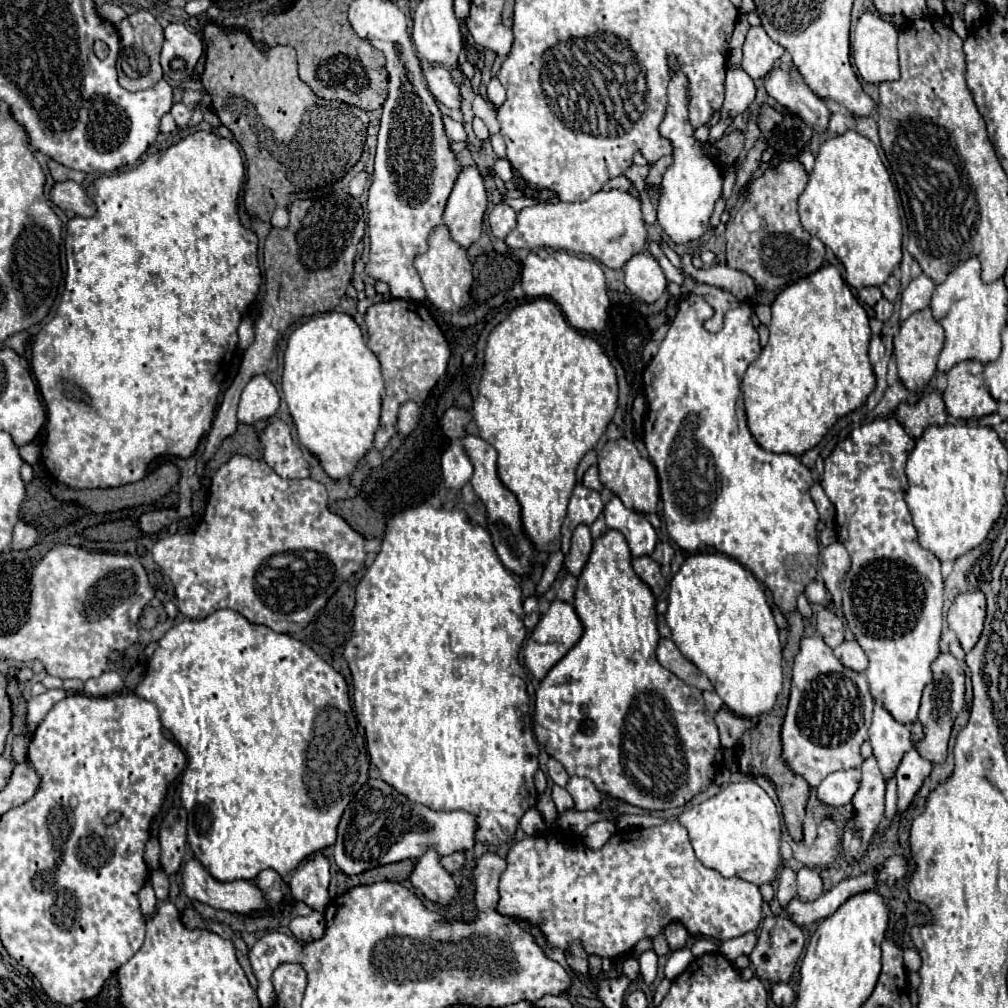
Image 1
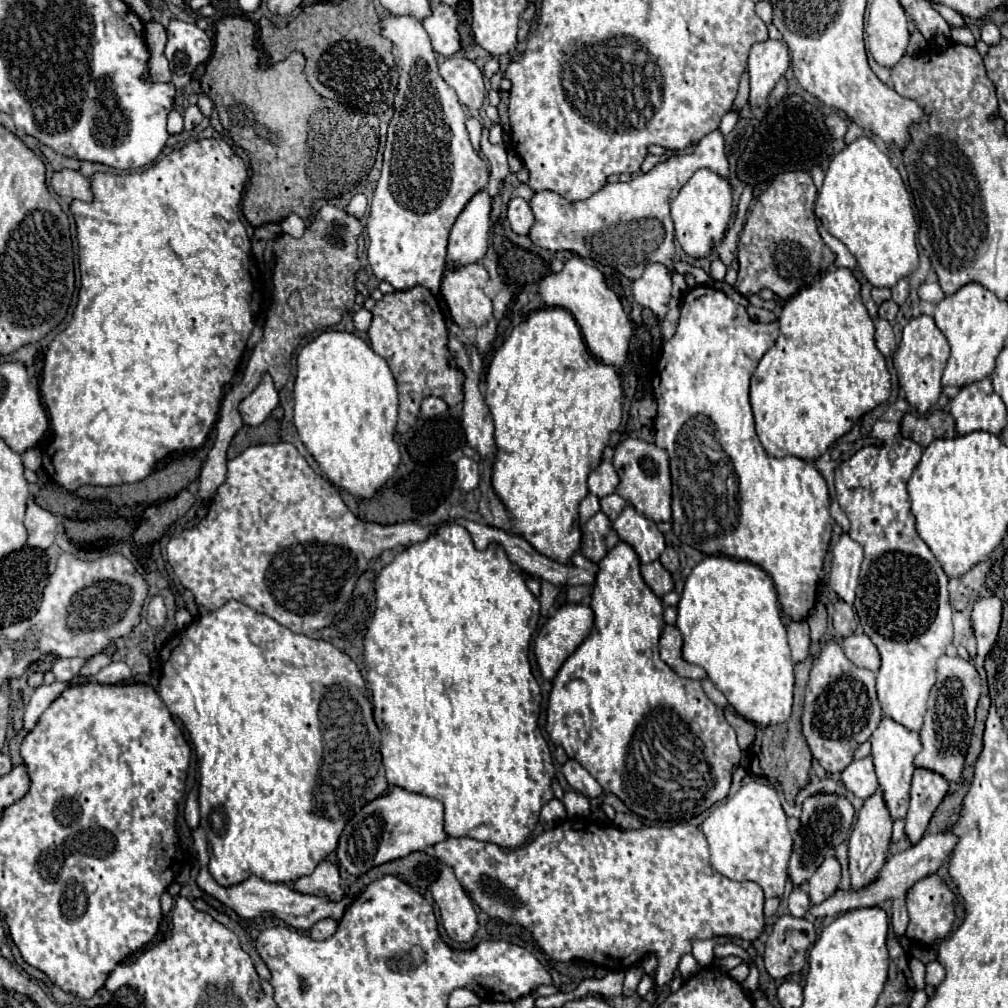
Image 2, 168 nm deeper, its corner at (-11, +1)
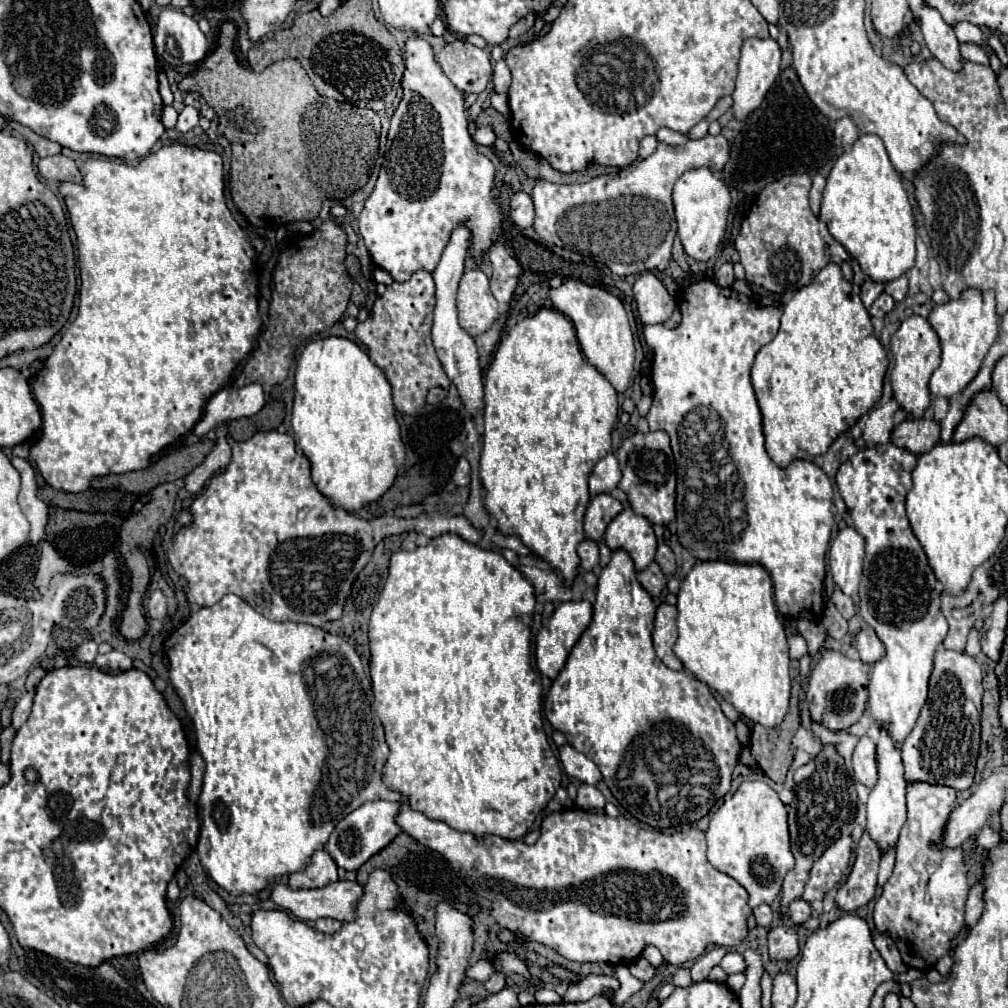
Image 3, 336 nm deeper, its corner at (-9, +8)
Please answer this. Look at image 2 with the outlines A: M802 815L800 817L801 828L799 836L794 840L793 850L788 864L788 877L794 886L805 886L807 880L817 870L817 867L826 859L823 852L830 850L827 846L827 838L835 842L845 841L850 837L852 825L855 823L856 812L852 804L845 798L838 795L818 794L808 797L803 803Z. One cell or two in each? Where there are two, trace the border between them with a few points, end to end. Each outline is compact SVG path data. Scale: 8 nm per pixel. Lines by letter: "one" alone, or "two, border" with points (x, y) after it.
A: one

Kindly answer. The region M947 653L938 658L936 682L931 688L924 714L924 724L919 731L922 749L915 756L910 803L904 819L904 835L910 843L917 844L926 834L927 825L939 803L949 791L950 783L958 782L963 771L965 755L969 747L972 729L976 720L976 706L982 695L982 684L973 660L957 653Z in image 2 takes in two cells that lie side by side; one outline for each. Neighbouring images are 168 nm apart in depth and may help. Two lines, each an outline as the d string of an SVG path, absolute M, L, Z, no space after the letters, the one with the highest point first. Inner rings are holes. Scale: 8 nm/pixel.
M947 653L938 658L936 682L931 688L924 714L924 724L919 731L922 749L915 756L915 766L937 772L946 780L958 782L963 771L965 755L969 747L976 720L976 706L982 695L982 684L973 660L957 653Z
M916 767L914 770L911 787L910 803L904 819L904 835L910 843L917 844L926 834L927 825L938 808L939 803L949 791L950 781L937 772L928 768Z

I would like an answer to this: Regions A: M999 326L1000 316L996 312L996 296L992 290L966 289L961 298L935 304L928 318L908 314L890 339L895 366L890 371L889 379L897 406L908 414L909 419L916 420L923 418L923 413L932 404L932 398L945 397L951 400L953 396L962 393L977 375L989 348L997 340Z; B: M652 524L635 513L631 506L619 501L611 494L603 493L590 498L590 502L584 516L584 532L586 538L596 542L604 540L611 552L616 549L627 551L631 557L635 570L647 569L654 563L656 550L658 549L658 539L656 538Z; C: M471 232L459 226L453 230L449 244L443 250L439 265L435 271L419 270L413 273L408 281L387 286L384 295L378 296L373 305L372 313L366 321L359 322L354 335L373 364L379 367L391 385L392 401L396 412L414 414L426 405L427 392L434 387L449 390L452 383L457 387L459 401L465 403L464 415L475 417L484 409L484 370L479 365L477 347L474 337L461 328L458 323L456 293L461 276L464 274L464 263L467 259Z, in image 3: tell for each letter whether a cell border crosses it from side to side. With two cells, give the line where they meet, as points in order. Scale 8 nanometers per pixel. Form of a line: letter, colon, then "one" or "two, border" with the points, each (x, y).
A: two, border (928, 318), (940, 344), (940, 362), (930, 374), (927, 385), (932, 397)
B: two, border (626, 504), (606, 525), (603, 533), (604, 539)
C: two, border (432, 272), (435, 286), (435, 304), (431, 325), (431, 342), (442, 369), (452, 382)

